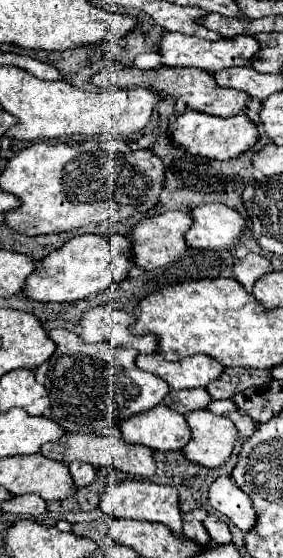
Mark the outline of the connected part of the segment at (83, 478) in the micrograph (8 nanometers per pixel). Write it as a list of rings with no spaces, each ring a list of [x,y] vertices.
[[[72,461],[72,465],[68,465],[68,467],[70,467],[70,475],[72,475],[72,481],[74,481],[76,487],[84,487],[84,485],[88,485],[96,477],[94,467],[88,465],[88,463]]]

